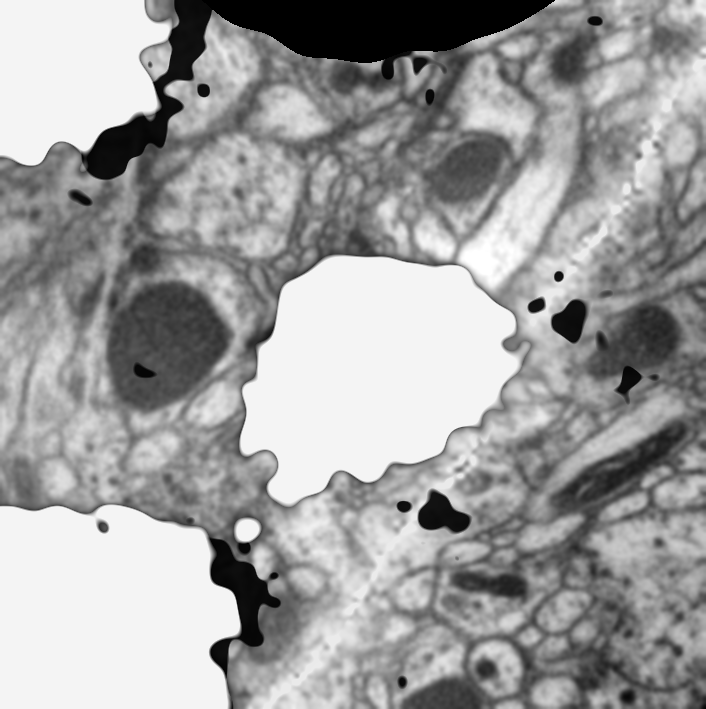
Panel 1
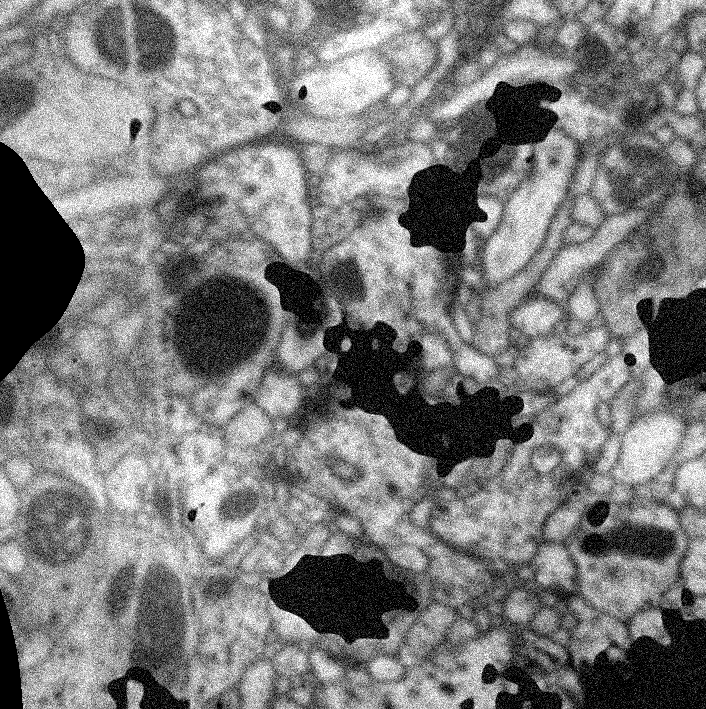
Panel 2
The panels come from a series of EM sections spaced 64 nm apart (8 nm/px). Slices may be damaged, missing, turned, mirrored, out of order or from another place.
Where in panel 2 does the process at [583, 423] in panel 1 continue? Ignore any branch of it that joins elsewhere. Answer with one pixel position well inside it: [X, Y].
[499, 524]

